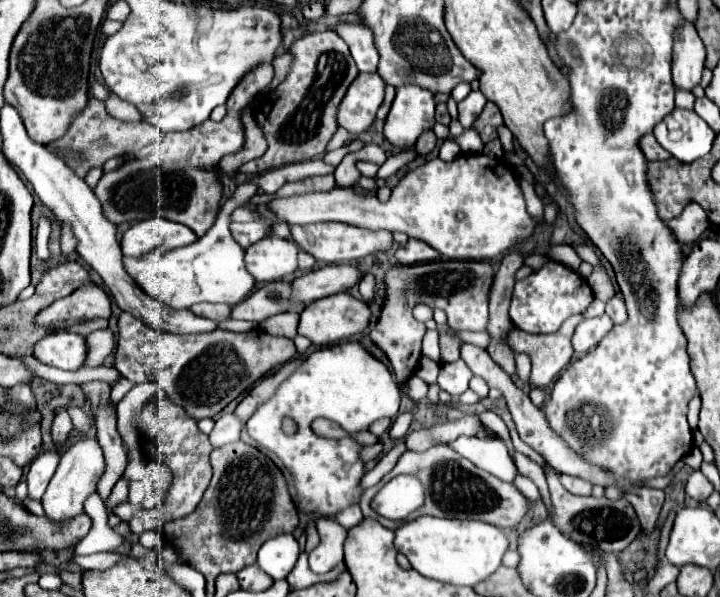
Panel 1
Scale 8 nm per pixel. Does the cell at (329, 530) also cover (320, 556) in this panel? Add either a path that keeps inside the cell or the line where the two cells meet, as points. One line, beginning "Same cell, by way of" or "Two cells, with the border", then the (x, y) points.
Same cell, by way of (328, 545)

